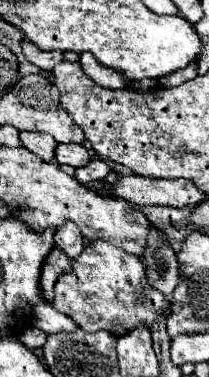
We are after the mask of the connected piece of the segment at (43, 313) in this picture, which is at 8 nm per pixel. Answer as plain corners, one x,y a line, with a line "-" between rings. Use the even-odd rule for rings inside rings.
50,303
48,305
38,305
34,309
34,327
40,327
46,333
72,333
78,331
78,323
72,321
68,315
56,311

